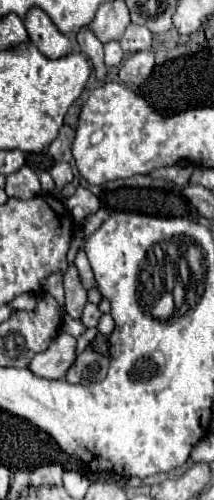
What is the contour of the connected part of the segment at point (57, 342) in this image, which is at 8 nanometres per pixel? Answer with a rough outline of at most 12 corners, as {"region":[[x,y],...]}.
{"region":[[61,332],[29,370],[49,380],[63,378],[75,360],[77,340]]}

